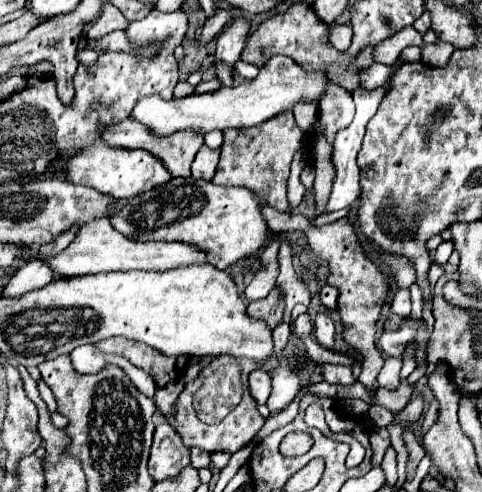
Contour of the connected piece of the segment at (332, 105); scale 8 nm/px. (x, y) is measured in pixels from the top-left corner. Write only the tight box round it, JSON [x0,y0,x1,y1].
[320,83,354,143]

